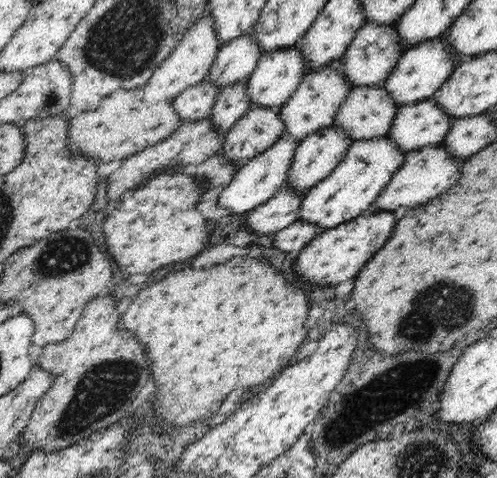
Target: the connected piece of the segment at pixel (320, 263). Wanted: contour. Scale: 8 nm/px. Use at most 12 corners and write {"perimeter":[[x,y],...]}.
{"perimeter":[[392,211],[324,229],[294,268],[334,286],[360,274],[390,240]]}

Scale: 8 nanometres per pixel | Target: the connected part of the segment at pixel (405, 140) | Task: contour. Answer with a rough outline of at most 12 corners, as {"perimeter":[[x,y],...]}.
{"perimeter":[[434,97],[398,108],[387,134],[407,153],[444,143],[455,120]]}

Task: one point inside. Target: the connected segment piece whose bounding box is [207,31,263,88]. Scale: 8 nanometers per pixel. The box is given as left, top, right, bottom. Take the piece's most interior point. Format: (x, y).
(237, 58)

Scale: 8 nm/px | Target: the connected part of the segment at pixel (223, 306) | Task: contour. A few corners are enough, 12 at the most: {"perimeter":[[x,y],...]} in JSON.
{"perimeter":[[266,258],[135,290],[157,413],[188,424],[287,368],[308,293]]}

